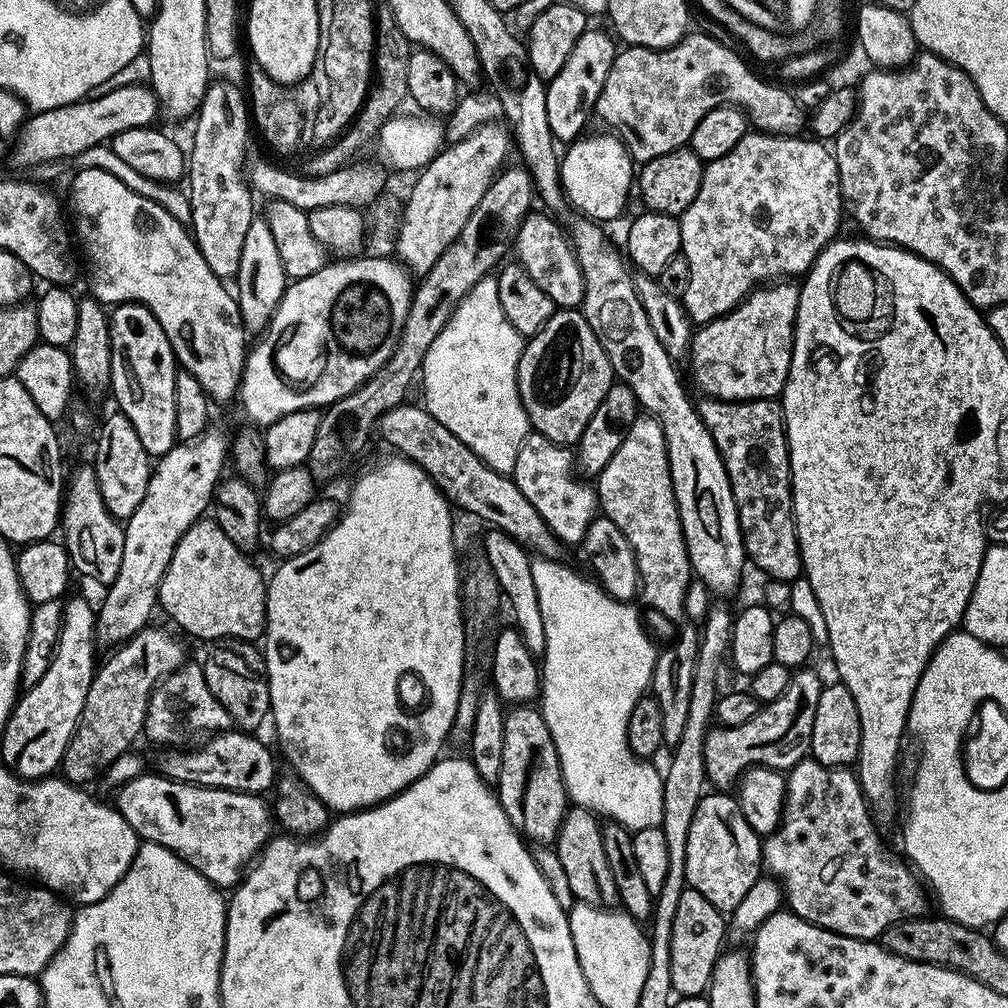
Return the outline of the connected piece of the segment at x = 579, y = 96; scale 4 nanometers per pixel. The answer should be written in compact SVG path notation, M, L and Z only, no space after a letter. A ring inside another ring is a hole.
M589 26L582 38L574 42L574 50L570 50L570 58L566 58L562 70L558 70L558 74L554 74L554 78L547 81L546 122L550 122L552 139L561 145L567 146L573 140L580 139L587 129L584 127L588 124L588 116L590 120L602 94L602 86L606 86L606 74L610 74L610 66L614 66L618 51L613 33L608 32L603 32L596 26Z

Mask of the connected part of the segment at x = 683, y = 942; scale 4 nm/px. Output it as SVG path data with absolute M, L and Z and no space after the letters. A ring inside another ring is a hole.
M685 887L678 911L674 913L674 931L670 934L670 982L673 993L681 996L703 996L708 991L714 966L726 948L726 916L698 890Z

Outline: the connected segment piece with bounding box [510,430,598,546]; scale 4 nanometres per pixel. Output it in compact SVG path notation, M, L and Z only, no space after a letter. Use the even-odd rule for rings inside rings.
M529 431L522 446L518 446L518 458L510 477L562 545L579 545L583 541L598 515L598 497L595 487L578 475L578 464L571 447L556 444L538 431Z

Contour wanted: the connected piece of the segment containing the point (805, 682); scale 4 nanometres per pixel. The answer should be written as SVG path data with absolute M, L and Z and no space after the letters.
M804 666L793 671L792 680L786 686L786 690L782 690L782 694L778 694L778 698L767 701L760 711L754 714L754 718L750 718L750 722L742 722L742 726L730 726L729 728L716 726L709 731L708 736L704 739L704 765L709 785L716 784L712 786L720 790L728 790L731 789L728 787L731 784L733 787L750 768L759 766L787 770L809 755L814 730L814 714L818 711L818 698L822 689L819 674L811 672L810 669L811 667Z

